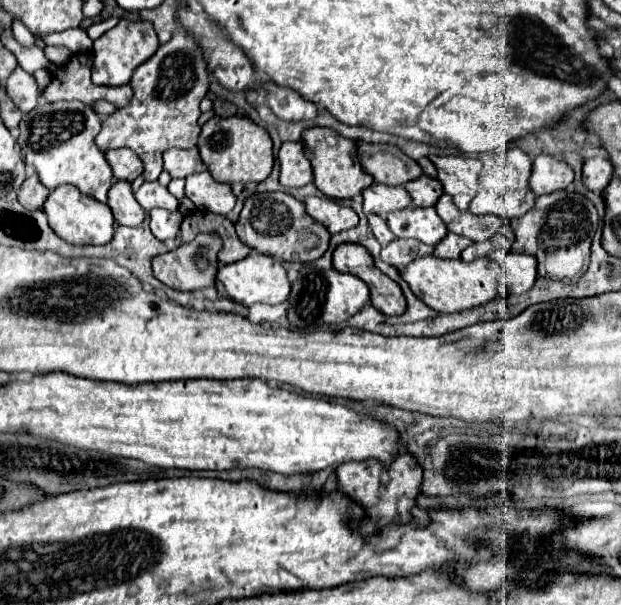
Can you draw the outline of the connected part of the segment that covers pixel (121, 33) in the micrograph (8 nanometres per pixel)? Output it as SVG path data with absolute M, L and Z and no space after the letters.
M121 20L115 28L105 32L99 40L93 42L93 84L99 86L121 86L129 84L133 70L149 60L159 48L157 34L153 30L151 22L131 22L131 20Z

